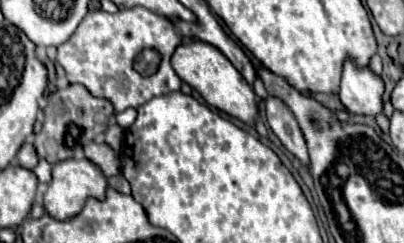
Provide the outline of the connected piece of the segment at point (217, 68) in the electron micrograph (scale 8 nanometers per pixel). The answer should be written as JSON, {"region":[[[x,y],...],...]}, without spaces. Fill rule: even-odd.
{"region":[[[192,39],[192,41],[182,41],[172,55],[172,67],[178,73],[182,81],[186,81],[192,89],[196,89],[212,107],[238,117],[240,121],[252,125],[254,119],[258,117],[258,105],[254,99],[252,87],[244,81],[244,77],[234,69],[234,65],[224,57],[222,51],[214,49],[214,45],[206,45],[204,41]]]}

